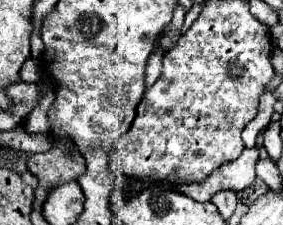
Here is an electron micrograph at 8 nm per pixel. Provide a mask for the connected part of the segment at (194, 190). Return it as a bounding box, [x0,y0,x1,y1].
[177,149,259,203]

